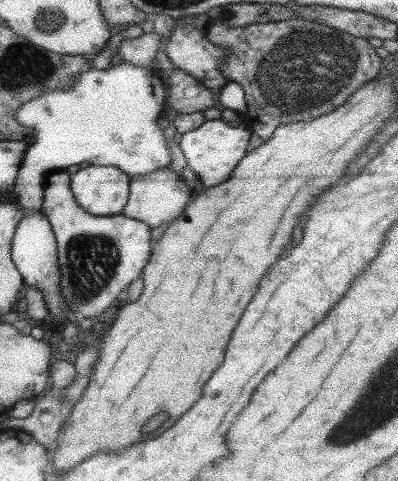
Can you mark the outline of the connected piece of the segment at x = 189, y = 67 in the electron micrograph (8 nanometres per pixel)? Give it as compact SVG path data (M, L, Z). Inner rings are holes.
M177 21L168 39L163 52L179 70L191 74L208 89L223 87L230 81L219 71L219 64L229 51L211 43L203 25L193 27L185 21Z

